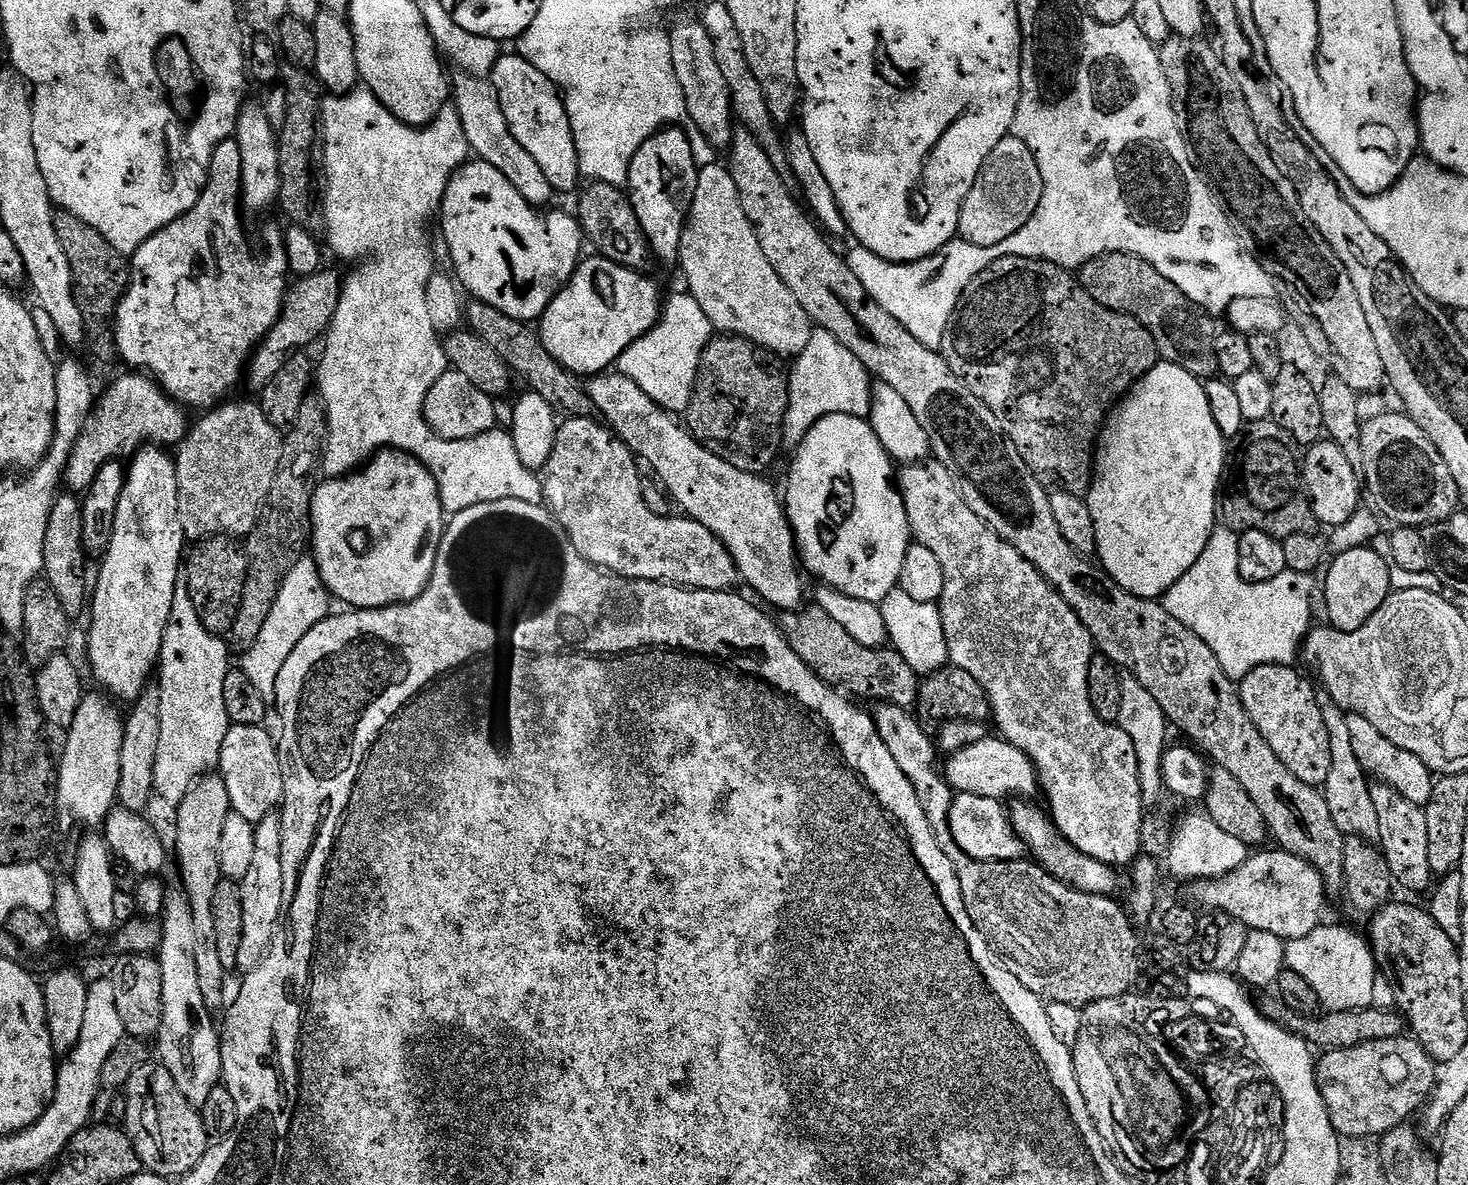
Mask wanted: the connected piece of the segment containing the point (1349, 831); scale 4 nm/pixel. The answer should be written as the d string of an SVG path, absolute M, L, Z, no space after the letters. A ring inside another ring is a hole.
M1339 714L1328 716L1328 729L1330 730L1330 744L1332 746L1332 766L1322 791L1330 810L1334 814L1336 825L1348 836L1362 836L1376 838L1380 833L1380 819L1378 806L1372 797L1373 785L1368 784L1369 773L1362 766L1358 754L1354 752L1354 742L1350 736L1348 716Z

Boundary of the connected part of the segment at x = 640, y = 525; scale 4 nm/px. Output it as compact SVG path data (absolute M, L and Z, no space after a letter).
M573 416L565 421L559 427L552 457L542 476L544 500L564 527L583 545L582 551L592 563L628 580L658 580L707 592L727 592L737 587L736 562L720 537L696 520L680 514L663 516L652 509L644 493L640 468L636 465L638 457L623 435L617 434L607 423L599 424L596 418Z

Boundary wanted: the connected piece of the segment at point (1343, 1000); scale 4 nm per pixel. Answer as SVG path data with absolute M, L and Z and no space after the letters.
M1321 923L1320 927L1310 930L1306 938L1287 941L1287 967L1301 975L1318 992L1325 1009L1341 1012L1373 1007L1377 1003L1377 953L1371 943L1365 937L1363 940L1354 929L1328 923Z

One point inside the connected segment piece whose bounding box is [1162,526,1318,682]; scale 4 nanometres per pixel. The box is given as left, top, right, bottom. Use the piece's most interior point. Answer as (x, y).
(1248, 625)

